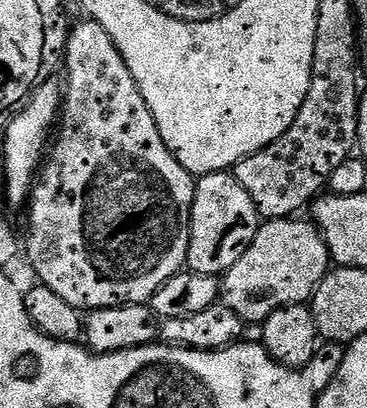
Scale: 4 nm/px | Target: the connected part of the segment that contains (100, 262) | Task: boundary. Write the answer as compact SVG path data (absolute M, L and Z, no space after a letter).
M83 18L79 25L72 27L67 33L67 50L65 53L65 72L67 68L67 84L63 88L63 102L61 115L57 121L57 135L50 145L45 156L45 163L40 167L35 185L31 188L31 198L26 205L27 212L27 244L25 240L25 256L31 263L31 268L36 272L38 283L49 286L53 294L65 298L75 308L80 310L94 310L100 308L121 307L125 304L144 304L150 301L152 294L161 290L169 278L184 271L189 254L189 230L191 229L191 211L195 197L196 177L191 175L181 162L177 162L175 153L165 146L161 138L161 130L133 78L129 74L129 66L125 58L117 50L113 38L90 18Z

